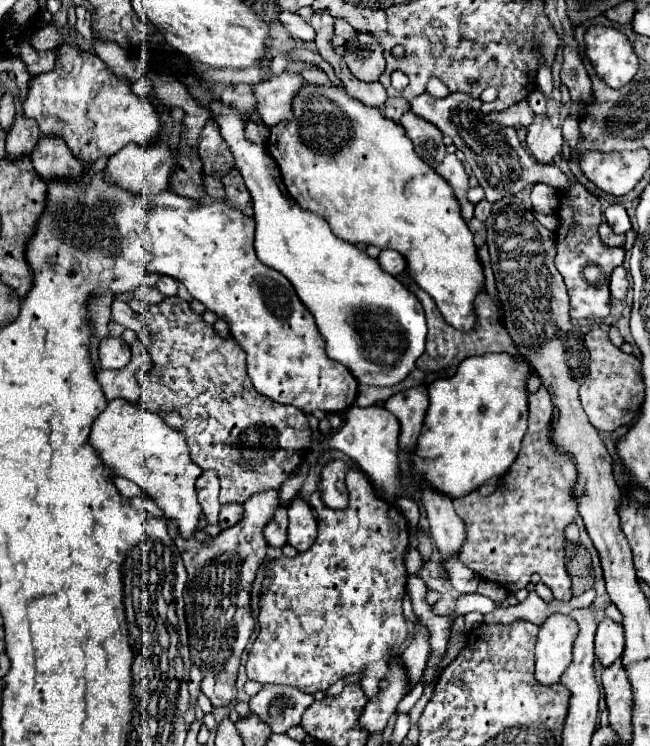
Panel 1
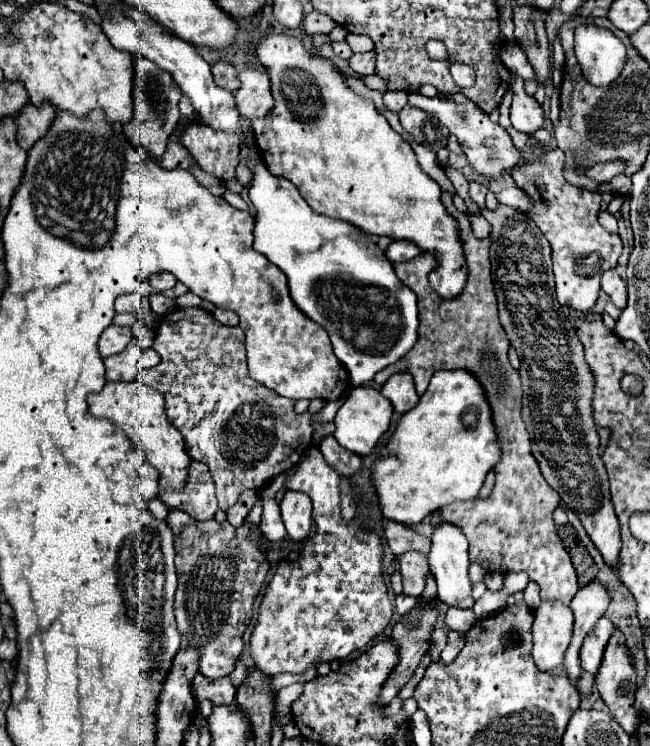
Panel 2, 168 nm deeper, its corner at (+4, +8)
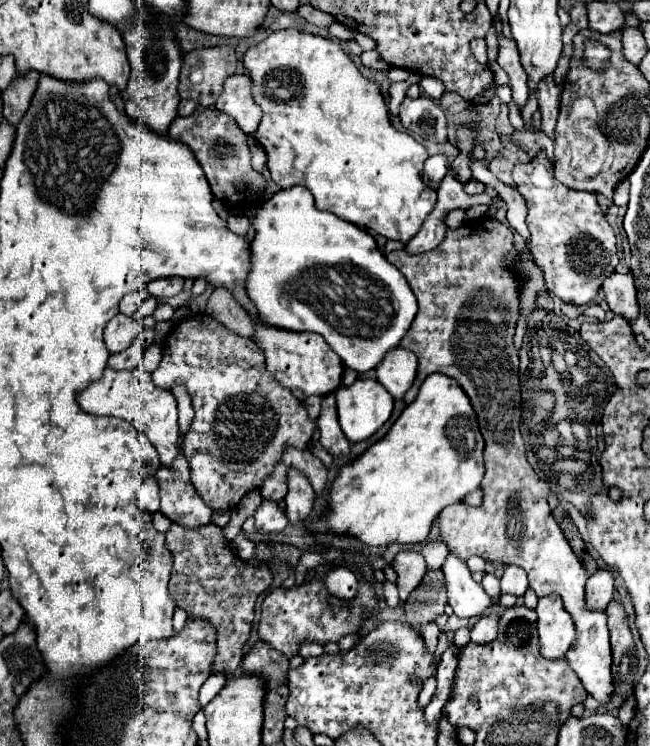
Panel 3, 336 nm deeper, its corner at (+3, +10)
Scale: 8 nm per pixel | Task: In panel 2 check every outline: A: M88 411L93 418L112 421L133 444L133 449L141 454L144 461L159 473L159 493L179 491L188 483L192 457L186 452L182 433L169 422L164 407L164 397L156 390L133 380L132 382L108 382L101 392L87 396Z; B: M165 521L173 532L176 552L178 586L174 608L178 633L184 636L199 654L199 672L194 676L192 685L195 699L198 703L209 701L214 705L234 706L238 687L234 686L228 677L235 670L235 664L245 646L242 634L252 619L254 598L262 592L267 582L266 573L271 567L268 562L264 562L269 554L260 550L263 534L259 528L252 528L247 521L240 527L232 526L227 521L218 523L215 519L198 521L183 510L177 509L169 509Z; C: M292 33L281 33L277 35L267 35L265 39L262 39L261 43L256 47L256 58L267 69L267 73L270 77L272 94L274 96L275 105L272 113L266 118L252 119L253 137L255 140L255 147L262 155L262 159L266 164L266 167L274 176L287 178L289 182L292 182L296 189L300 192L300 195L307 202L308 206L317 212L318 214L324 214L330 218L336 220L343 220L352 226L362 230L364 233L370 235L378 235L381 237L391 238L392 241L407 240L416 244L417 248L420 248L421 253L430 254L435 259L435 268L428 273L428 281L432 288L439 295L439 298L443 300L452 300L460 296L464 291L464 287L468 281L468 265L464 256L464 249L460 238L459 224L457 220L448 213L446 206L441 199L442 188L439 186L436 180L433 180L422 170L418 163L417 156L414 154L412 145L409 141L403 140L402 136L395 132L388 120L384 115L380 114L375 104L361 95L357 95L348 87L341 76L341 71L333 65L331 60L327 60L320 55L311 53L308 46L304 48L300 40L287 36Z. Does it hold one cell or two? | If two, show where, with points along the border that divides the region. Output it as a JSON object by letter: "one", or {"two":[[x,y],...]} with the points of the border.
{"A":"one","B":{"two":[[199,670],[203,675],[211,679],[224,675],[228,676]]},"C":"one"}

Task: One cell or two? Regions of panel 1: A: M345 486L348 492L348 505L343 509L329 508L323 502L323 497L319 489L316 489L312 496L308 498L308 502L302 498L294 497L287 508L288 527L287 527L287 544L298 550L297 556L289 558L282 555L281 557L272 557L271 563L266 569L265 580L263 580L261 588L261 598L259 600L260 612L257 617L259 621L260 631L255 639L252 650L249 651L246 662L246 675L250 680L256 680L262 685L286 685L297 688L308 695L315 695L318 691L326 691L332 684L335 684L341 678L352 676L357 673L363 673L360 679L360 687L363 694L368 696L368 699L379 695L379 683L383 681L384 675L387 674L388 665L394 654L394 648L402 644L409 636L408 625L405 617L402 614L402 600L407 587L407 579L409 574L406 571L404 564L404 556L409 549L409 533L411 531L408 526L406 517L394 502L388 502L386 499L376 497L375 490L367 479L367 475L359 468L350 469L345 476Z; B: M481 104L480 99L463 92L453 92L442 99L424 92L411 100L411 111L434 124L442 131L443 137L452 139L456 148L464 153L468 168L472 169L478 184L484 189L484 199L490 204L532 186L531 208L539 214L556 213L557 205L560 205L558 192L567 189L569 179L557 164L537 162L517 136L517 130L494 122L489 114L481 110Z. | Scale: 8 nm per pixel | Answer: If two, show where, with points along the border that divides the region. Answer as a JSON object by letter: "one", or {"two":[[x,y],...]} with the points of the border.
{"A":{"two":[[308,501],[316,518],[316,536],[307,549],[298,553]]},"B":{"two":[[531,185],[542,182],[550,185],[557,192]]}}

